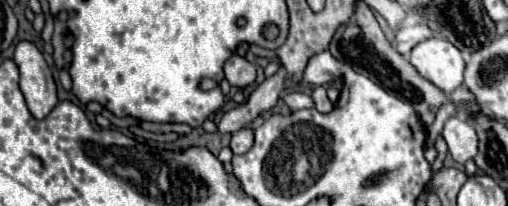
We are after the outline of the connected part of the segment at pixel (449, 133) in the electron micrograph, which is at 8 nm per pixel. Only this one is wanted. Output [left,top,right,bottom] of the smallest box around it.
[442,117,478,163]

